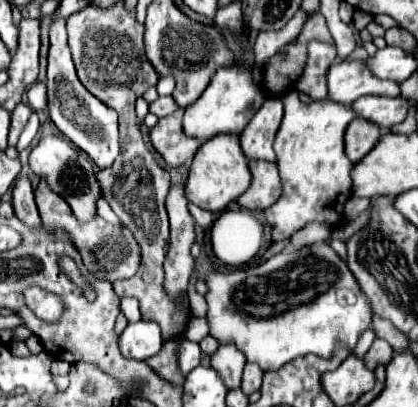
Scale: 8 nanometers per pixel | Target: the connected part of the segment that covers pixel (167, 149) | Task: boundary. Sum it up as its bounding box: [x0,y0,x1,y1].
[149,108,199,166]

